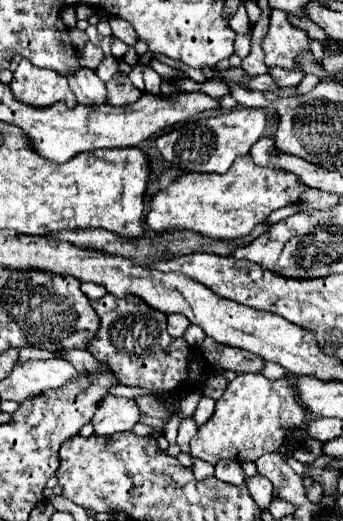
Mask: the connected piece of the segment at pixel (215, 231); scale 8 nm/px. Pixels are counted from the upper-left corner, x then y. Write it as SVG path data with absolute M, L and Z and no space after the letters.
M243 155L235 159L231 169L223 175L183 173L171 187L153 195L147 225L153 231L183 227L213 239L239 239L249 235L255 225L263 223L271 211L299 201L303 191L305 185L293 173L255 165L251 155Z

